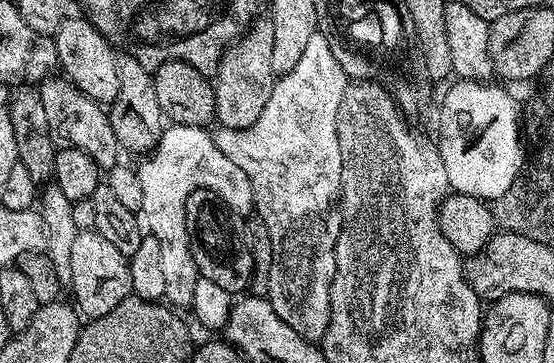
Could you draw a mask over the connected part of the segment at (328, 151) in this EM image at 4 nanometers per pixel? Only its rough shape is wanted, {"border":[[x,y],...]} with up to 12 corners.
{"border":[[306,41],[258,121],[217,126],[272,243],[267,299],[323,340],[349,76]]}

